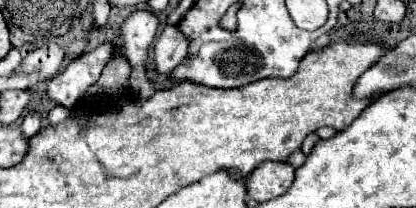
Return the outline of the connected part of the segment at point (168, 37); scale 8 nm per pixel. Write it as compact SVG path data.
M179 24L165 26L157 44L155 44L155 62L159 72L175 70L189 52L189 38L179 30Z

